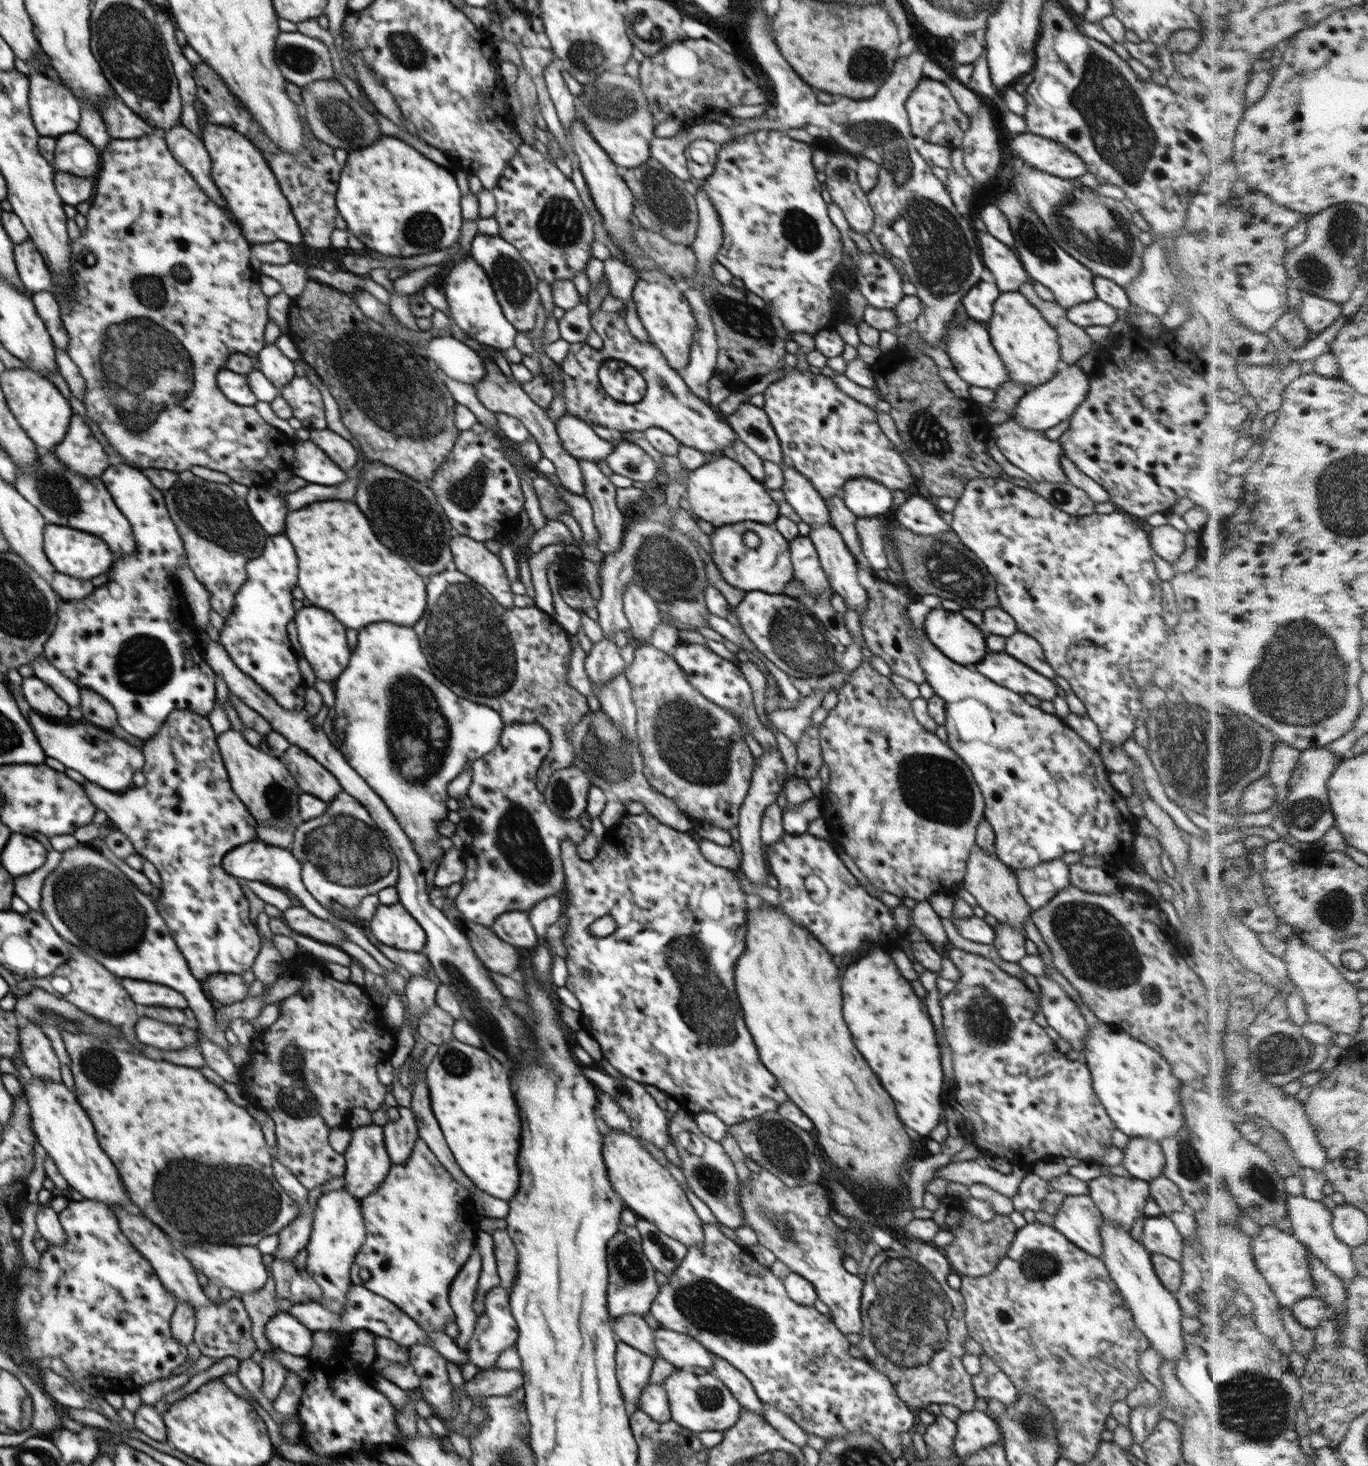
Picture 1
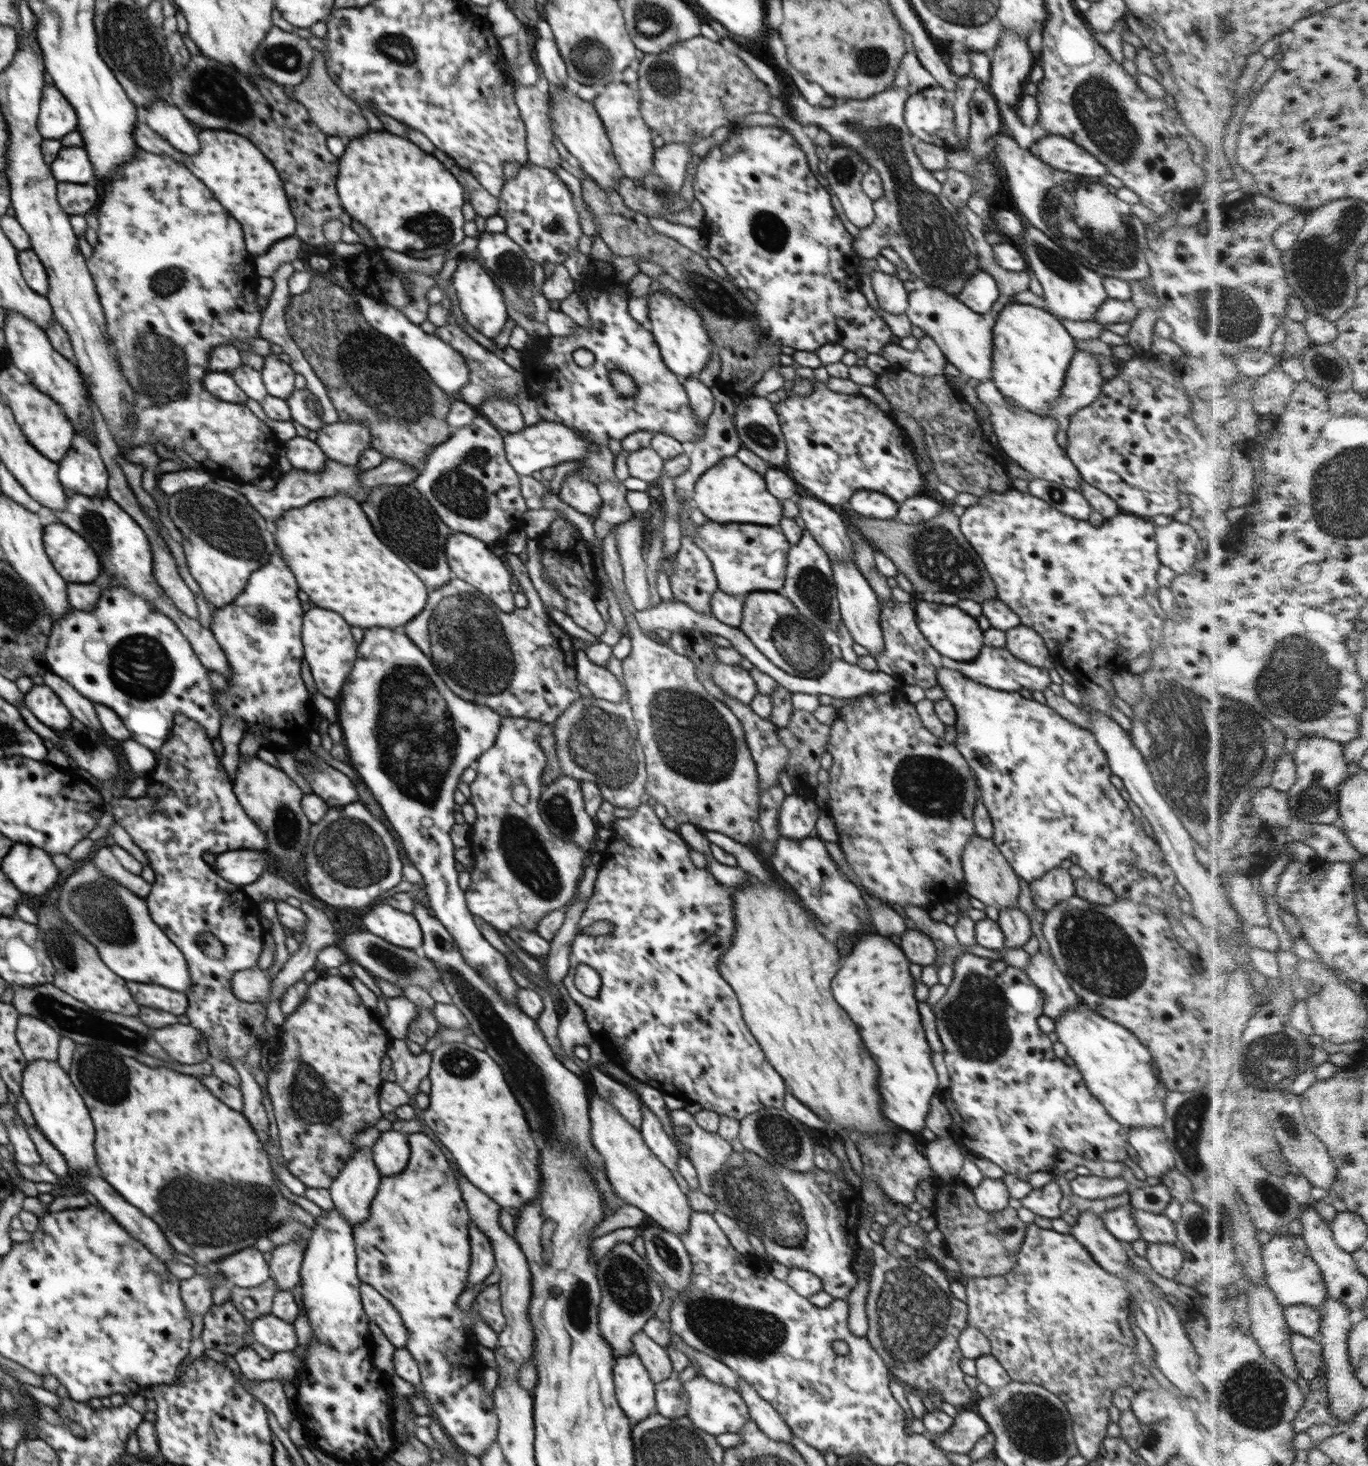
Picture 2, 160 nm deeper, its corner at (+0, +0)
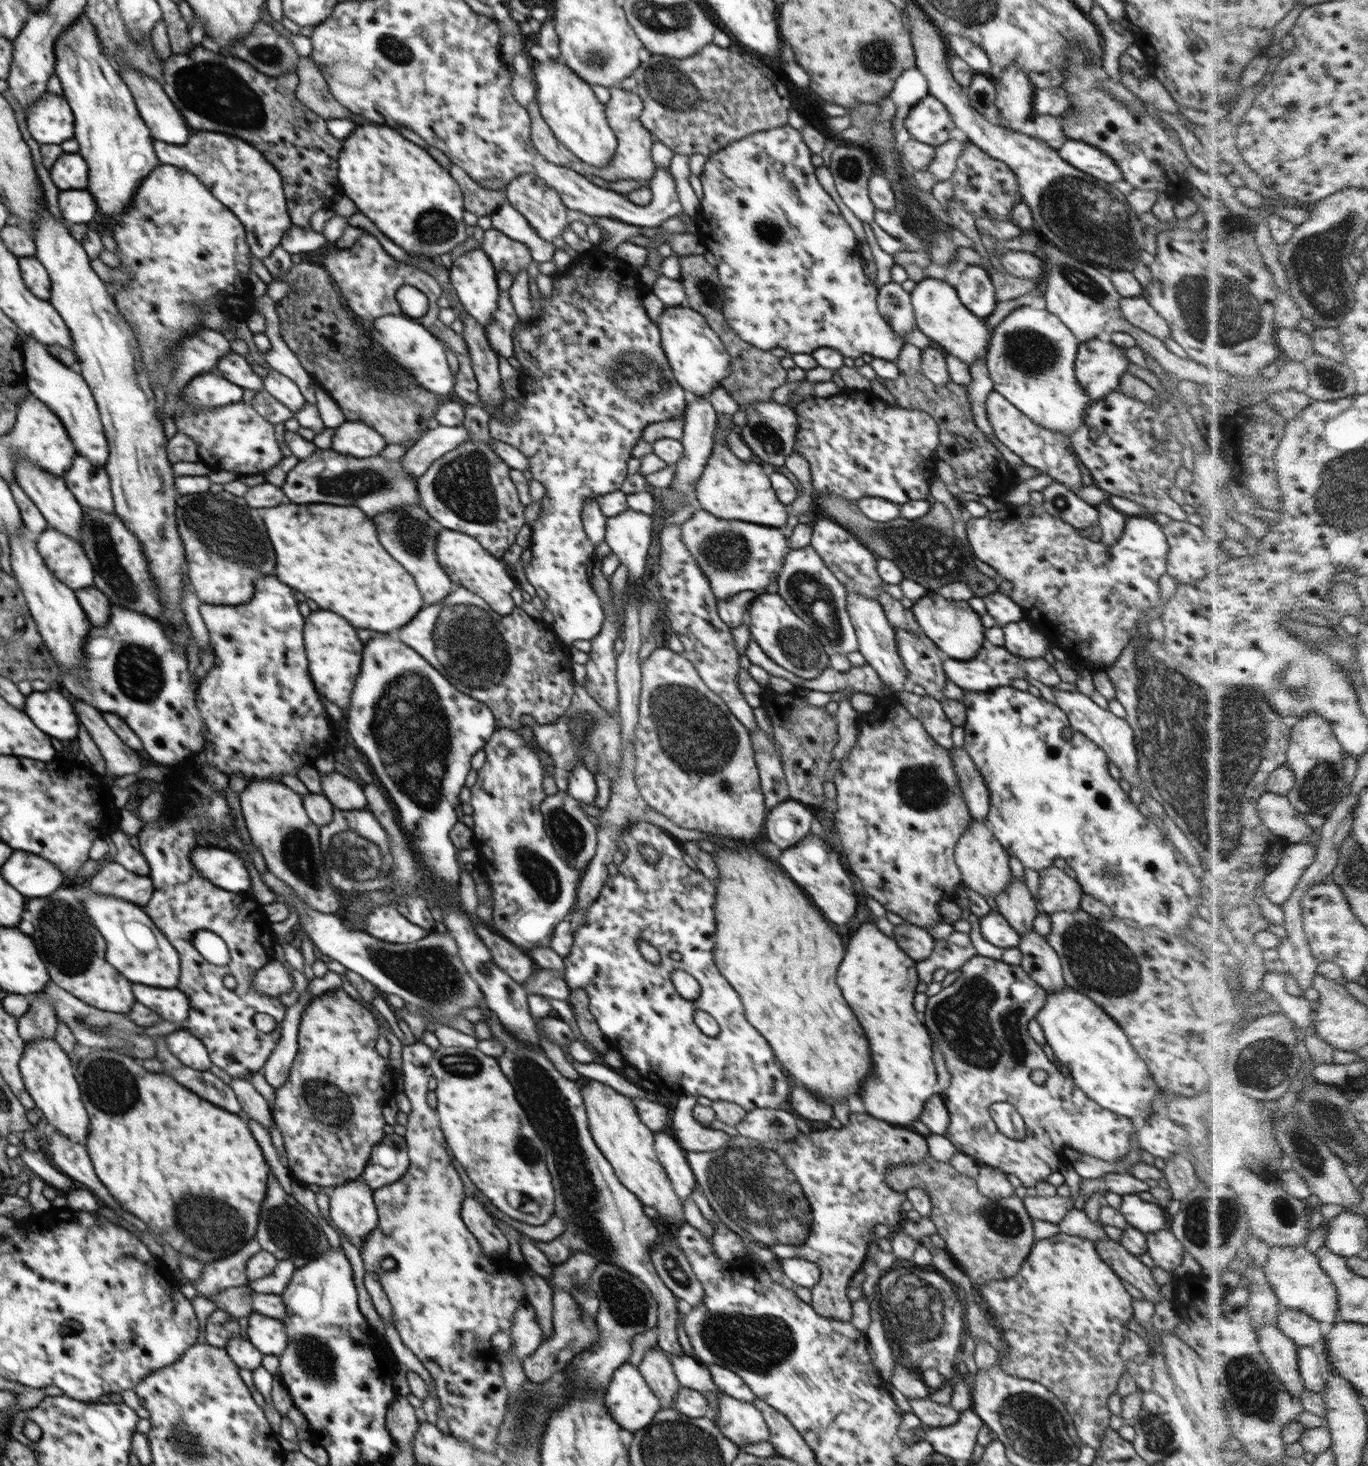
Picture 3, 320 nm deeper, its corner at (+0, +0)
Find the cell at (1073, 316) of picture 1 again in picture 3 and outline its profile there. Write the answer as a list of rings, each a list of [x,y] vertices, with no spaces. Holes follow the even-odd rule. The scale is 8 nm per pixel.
[[[1121,297],[1121,309],[1124,318],[1127,318],[1135,327],[1141,328],[1161,341],[1171,336],[1168,321],[1164,320],[1164,317],[1152,308],[1144,297]]]

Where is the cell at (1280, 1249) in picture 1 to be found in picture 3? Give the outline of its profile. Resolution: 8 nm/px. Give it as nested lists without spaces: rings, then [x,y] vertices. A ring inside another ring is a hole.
[[[1304,1246],[1271,1247],[1269,1259],[1264,1266],[1283,1309],[1296,1308],[1316,1317],[1327,1328],[1333,1326],[1339,1318],[1340,1293],[1335,1280],[1324,1270],[1322,1260]]]

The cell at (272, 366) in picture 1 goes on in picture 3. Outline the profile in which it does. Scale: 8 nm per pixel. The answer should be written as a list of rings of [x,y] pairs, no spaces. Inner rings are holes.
[[[268,369],[268,374],[263,379],[263,388],[278,402],[289,408],[293,414],[298,412],[307,402],[299,386],[293,380],[280,374],[280,372],[276,372],[274,369]]]

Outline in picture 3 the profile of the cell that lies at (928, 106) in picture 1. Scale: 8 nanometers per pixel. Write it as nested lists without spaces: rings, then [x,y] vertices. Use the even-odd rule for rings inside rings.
[[[932,94],[910,110],[904,124],[912,138],[937,148],[945,144],[950,130],[955,127],[944,105]]]

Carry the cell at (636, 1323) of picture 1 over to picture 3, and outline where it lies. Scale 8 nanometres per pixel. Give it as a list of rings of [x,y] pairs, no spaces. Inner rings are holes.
[[[648,1349],[637,1367],[654,1395],[658,1399],[668,1402],[672,1407],[672,1402],[674,1402],[674,1397],[680,1390],[681,1384],[676,1378],[674,1367],[666,1353]]]

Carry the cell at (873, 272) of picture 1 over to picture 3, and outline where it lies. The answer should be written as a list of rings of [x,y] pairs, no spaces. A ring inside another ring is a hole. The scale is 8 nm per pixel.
[[[892,281],[879,287],[878,290],[878,310],[891,329],[904,339],[905,344],[907,332],[917,326],[910,293]]]

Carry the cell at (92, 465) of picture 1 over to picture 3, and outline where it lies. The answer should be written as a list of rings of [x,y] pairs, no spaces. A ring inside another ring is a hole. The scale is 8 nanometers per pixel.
[[[76,454],[72,467],[63,478],[75,500],[83,508],[115,513],[110,478],[105,467],[96,467]]]

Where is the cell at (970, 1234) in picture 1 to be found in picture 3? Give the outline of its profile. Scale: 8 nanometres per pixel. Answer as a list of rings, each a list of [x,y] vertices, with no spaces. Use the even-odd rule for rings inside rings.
[[[927,1156],[917,1163],[890,1167],[885,1172],[885,1181],[896,1192],[906,1194],[909,1188],[922,1188],[926,1192],[931,1203],[929,1217],[935,1224],[936,1233],[945,1240],[945,1250],[976,1284],[986,1284],[993,1280],[1004,1280],[1014,1276],[1034,1246],[1035,1238],[1032,1228],[1034,1220],[1020,1198],[1013,1195],[1006,1199],[990,1200],[978,1192],[975,1178],[958,1172],[950,1163]]]

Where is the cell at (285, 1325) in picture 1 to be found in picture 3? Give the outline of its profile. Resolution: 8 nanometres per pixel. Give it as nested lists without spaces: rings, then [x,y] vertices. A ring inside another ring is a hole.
[[[252,1312],[248,1323],[249,1341],[264,1355],[280,1356],[288,1346],[284,1325],[278,1319]]]

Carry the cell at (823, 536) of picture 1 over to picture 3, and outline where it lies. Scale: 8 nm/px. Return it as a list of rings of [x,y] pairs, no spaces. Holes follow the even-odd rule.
[[[847,593],[847,611],[857,634],[860,654],[867,660],[867,664],[874,668],[883,684],[889,685],[892,694],[908,690],[909,672],[897,651],[895,628],[888,622],[883,606],[875,598],[868,598],[860,593]]]

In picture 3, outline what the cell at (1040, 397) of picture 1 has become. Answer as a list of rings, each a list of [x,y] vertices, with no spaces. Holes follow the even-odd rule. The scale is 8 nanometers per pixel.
[[[1107,337],[1079,343],[1076,378],[1092,402],[1118,389],[1121,376],[1129,370],[1125,350]]]

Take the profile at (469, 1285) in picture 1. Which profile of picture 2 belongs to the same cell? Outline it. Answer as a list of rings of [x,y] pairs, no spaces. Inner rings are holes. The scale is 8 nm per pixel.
[[[471,1220],[468,1227],[471,1244],[471,1267],[467,1280],[467,1288],[484,1282],[493,1271],[496,1270],[494,1249],[490,1239]]]

